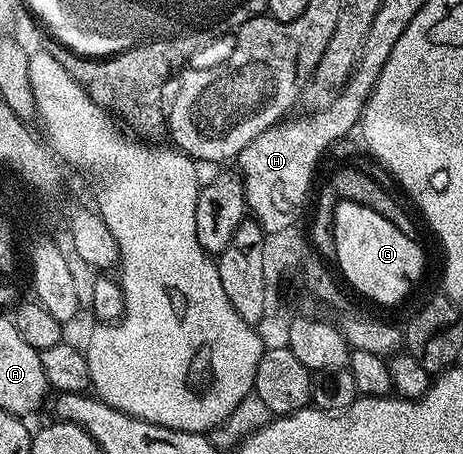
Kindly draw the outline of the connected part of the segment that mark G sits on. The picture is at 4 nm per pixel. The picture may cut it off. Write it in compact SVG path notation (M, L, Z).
M339 201L334 209L335 256L337 273L346 277L345 285L363 294L370 302L394 306L410 294L410 289L422 278L426 258L417 237L410 237L372 211L364 202Z

